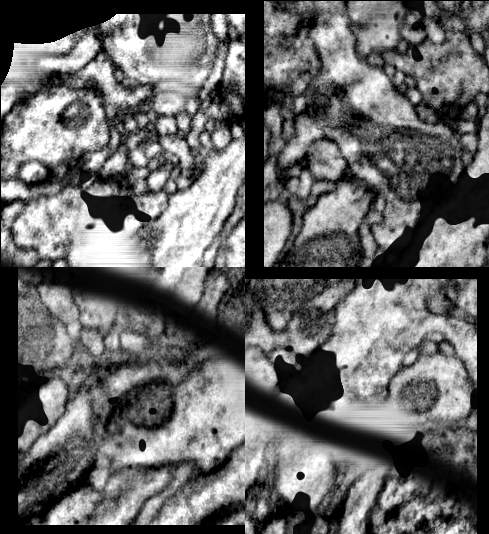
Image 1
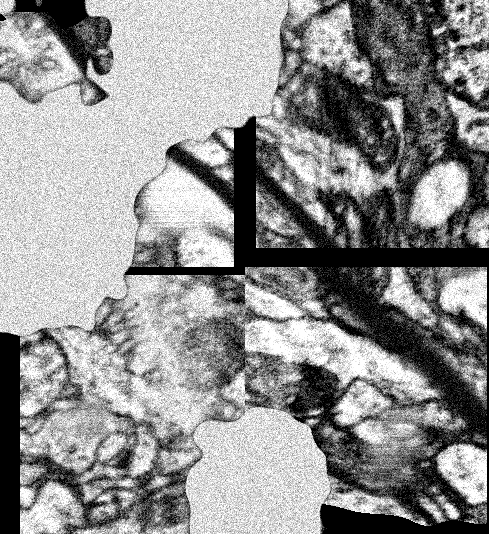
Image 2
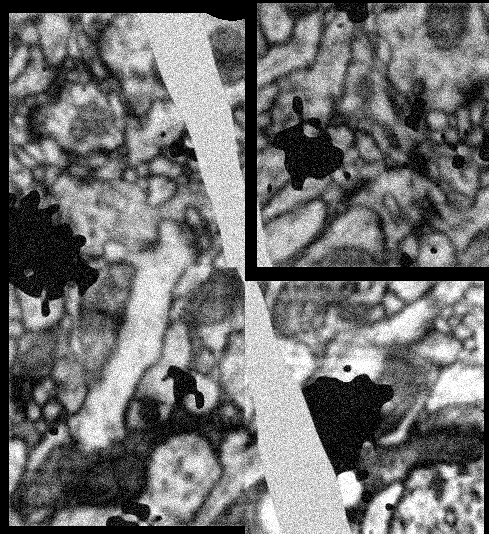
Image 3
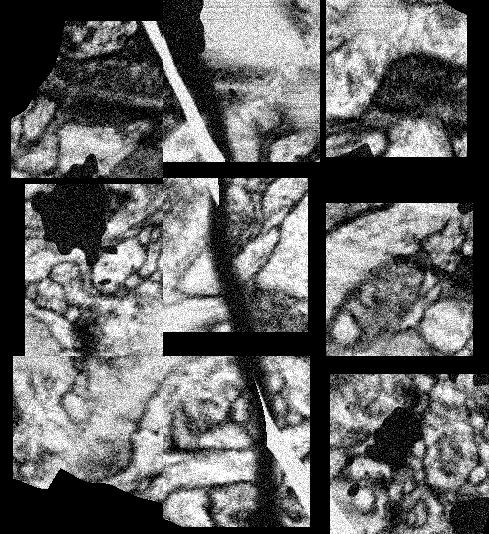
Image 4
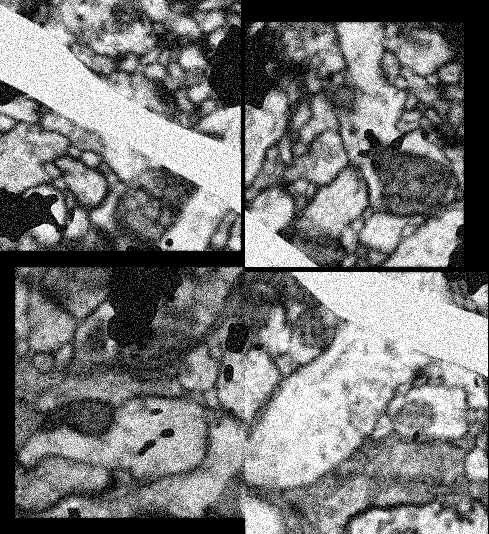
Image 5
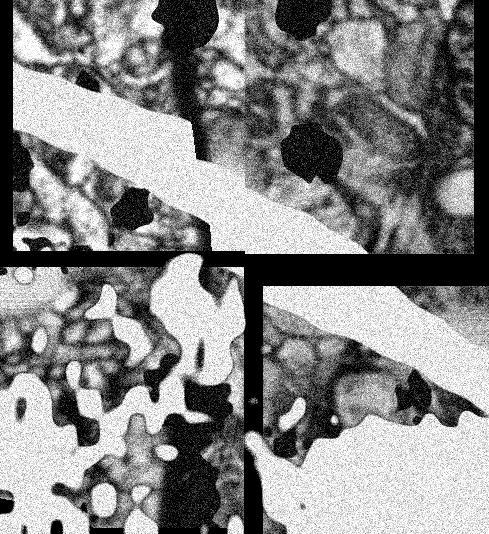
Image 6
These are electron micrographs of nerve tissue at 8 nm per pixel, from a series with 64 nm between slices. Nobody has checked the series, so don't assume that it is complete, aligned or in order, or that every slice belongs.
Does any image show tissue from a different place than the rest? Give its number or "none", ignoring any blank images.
none

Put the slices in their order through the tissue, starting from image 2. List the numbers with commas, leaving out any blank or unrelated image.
2, 4, 3, 6, 1, 5

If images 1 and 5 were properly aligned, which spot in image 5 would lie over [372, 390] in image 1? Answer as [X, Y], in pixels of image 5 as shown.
[366, 407]

